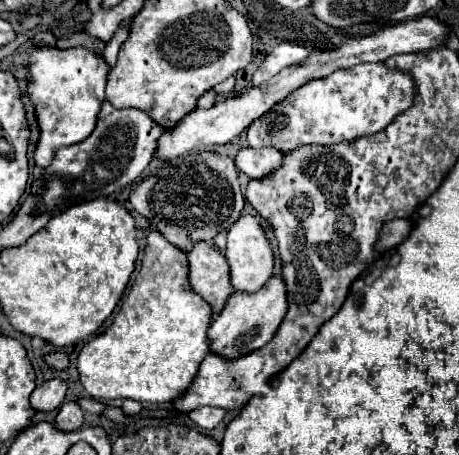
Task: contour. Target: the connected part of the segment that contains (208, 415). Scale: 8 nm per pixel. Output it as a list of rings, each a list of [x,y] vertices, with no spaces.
[[[208,406],[206,408],[196,408],[188,414],[188,418],[204,430],[214,430],[218,426],[218,422],[224,418],[224,410],[222,408],[220,410],[218,408],[208,408]]]

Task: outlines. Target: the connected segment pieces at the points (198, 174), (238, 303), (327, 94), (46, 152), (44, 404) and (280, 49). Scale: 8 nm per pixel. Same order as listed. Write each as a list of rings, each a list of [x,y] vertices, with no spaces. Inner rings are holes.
[[[192,152],[172,160],[140,182],[130,192],[130,204],[138,214],[148,218],[152,230],[162,232],[170,244],[188,254],[198,240],[210,242],[218,232],[230,230],[242,214],[244,196],[232,158],[216,152]]]
[[[280,276],[270,278],[264,284],[264,288],[254,292],[254,294],[234,292],[228,298],[222,314],[218,314],[216,320],[208,328],[208,338],[212,340],[210,352],[214,352],[226,360],[236,360],[238,356],[244,356],[252,350],[262,348],[276,334],[282,318],[286,316],[286,310],[288,310],[286,284]]]
[[[366,62],[346,70],[336,70],[330,76],[306,82],[262,118],[254,120],[248,128],[248,146],[272,146],[280,152],[290,152],[302,144],[338,144],[376,134],[384,130],[394,116],[410,108],[412,100],[414,80],[404,72],[386,68],[382,62]]]
[[[42,46],[32,50],[26,68],[28,68],[26,96],[34,104],[34,112],[40,128],[34,160],[36,166],[46,168],[52,162],[54,152],[58,148],[78,144],[94,130],[96,116],[100,112],[102,102],[106,100],[104,88],[110,66],[104,62],[102,54],[92,52],[84,46],[76,46],[68,50]]]
[[[54,378],[54,380],[44,382],[42,386],[38,386],[32,392],[30,404],[36,412],[50,412],[64,402],[64,396],[66,396],[66,384],[58,378]]]
[[[278,44],[278,46],[266,56],[266,60],[258,66],[258,70],[256,70],[254,78],[252,78],[252,84],[254,84],[254,86],[264,84],[264,82],[270,80],[272,76],[276,76],[282,68],[292,66],[292,64],[298,64],[298,62],[302,62],[306,56],[308,56],[308,50],[306,50],[304,46],[298,46],[298,44]]]

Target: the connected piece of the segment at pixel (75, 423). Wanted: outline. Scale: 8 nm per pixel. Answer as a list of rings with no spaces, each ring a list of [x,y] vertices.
[[[68,402],[60,408],[58,416],[56,416],[56,426],[60,430],[78,430],[84,424],[84,414],[80,410],[80,406],[76,402]]]

